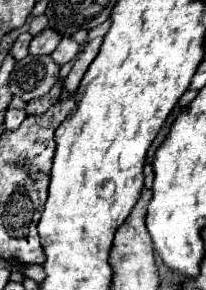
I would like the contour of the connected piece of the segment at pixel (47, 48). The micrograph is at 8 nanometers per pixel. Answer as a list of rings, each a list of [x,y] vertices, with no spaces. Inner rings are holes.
[[[45,29],[37,37],[33,37],[29,45],[29,53],[31,55],[51,55],[53,49],[59,45],[59,41],[61,41],[59,33],[55,33],[53,29]]]

